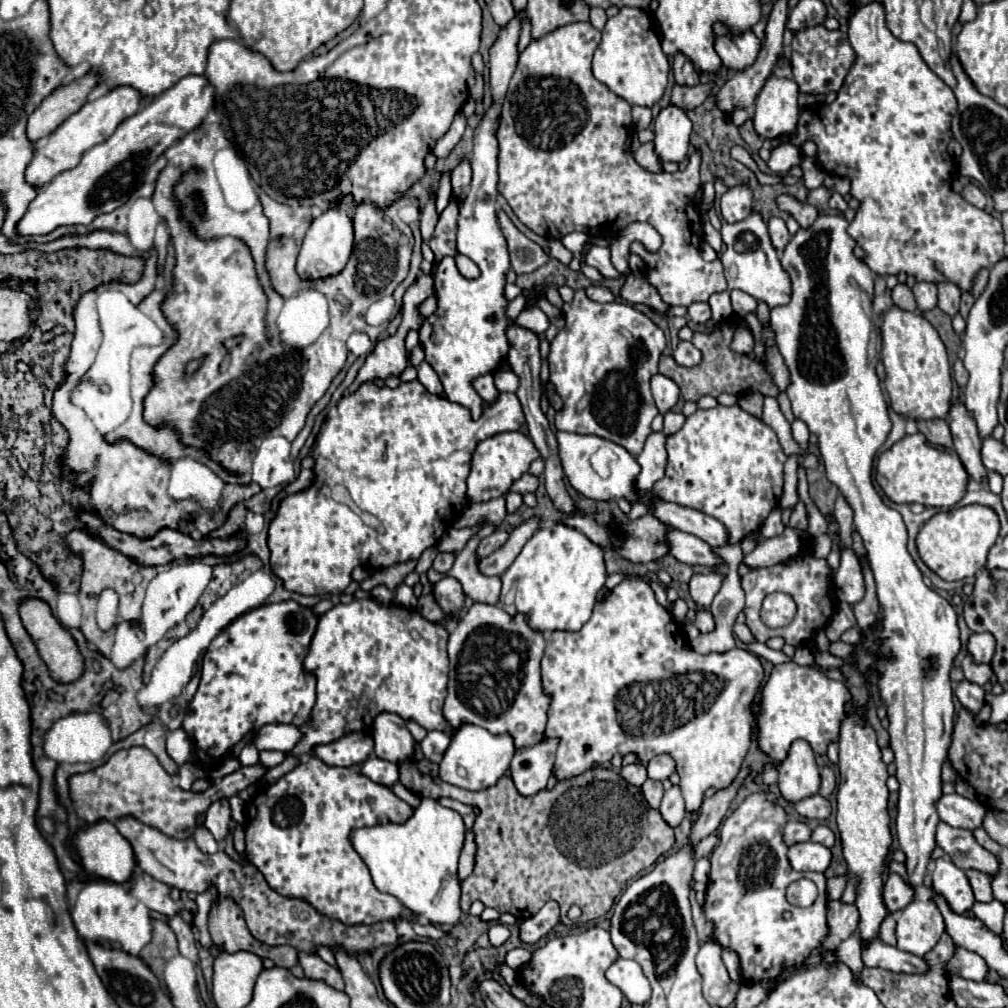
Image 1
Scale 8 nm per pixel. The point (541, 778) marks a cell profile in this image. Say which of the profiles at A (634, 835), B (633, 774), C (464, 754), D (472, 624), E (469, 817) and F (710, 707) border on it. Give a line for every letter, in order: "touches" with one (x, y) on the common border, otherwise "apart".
A: touches (520, 792)
B: apart
C: touches (511, 759)
D: touches (530, 745)
E: apart
F: touches (555, 751)

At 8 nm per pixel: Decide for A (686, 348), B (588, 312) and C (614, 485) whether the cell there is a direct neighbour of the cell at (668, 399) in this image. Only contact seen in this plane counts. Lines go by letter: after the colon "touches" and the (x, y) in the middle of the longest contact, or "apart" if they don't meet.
A: apart
B: touches (652, 394)
C: apart

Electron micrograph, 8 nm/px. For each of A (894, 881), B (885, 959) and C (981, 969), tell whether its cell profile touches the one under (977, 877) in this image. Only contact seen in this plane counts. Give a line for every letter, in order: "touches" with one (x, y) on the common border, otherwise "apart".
A: apart
B: apart
C: apart

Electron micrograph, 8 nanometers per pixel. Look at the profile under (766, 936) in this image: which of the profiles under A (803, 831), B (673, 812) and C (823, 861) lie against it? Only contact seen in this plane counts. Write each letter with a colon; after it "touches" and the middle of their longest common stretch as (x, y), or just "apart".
A: touches (783, 832)
B: apart
C: touches (798, 870)

